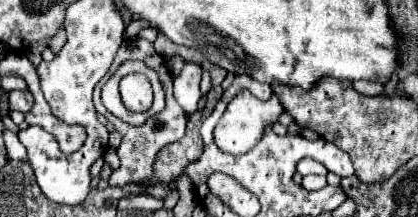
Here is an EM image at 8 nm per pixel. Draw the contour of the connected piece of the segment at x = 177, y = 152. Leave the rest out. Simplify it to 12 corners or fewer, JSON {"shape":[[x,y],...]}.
{"shape":[[189,116],[183,140],[165,146],[155,178],[171,182],[203,154],[199,134],[205,116]]}

